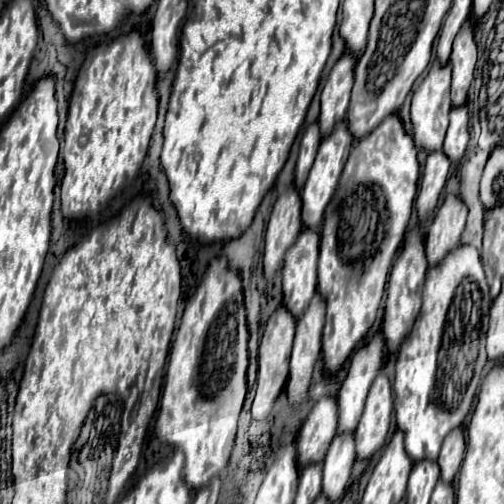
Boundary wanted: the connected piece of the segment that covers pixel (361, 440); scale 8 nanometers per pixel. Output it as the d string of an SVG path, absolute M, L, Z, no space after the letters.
M379 373L369 389L365 411L355 429L359 459L369 459L385 445L387 429L391 423L391 411L393 411L391 383L383 373Z

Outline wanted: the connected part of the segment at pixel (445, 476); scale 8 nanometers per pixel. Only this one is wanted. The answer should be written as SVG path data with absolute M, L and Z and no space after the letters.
M453 429L443 445L441 445L441 453L439 453L439 467L441 467L441 479L451 483L455 473L459 471L461 467L461 461L463 461L463 455L465 455L465 441L463 441L463 433L461 429Z

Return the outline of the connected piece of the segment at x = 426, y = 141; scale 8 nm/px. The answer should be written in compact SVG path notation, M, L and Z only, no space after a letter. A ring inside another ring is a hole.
M439 61L431 63L429 73L421 81L421 85L413 93L411 101L411 123L413 123L413 139L417 147L423 147L427 153L429 151L439 151L443 147L443 137L449 125L449 83L451 83L451 65L441 65Z

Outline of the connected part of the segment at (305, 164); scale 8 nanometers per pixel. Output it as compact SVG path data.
M311 123L303 131L303 137L301 137L301 143L299 143L299 157L297 157L297 167L295 167L295 187L297 189L301 189L305 179L307 179L307 173L309 173L313 161L315 161L319 141L321 141L319 125Z

